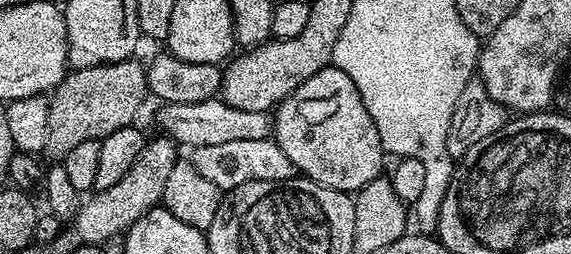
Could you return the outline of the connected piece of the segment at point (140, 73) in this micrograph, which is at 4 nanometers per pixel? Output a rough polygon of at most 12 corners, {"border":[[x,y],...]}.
{"border":[[136,58],[69,71],[44,152],[129,127],[149,92]]}

